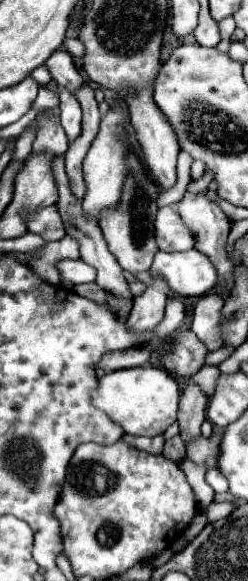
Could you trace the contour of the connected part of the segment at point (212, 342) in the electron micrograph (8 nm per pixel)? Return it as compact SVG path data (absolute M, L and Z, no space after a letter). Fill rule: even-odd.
M207 294L197 302L197 308L193 312L193 326L191 330L197 334L197 338L209 348L219 350L223 346L223 334L221 334L221 322L223 322L223 298L217 294Z

